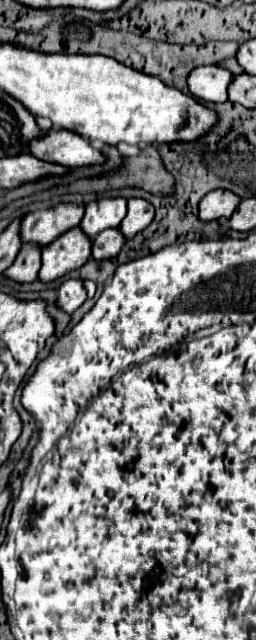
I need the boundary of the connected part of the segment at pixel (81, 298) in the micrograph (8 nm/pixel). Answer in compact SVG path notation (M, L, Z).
M67 279L59 287L55 305L61 311L65 311L65 313L71 315L75 309L79 309L85 303L85 299L87 299L87 293L85 293L83 281L79 281L79 279Z

